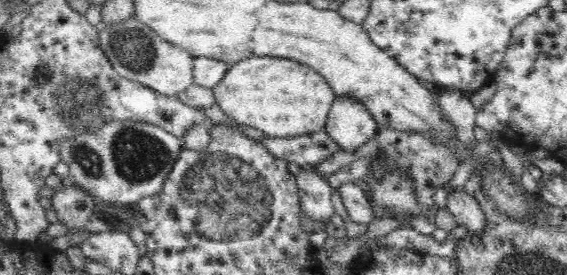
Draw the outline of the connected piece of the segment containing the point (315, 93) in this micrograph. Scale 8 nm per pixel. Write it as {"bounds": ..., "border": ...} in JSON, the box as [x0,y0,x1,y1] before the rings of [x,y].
{"bounds":[211,56,335,138],"border":[[[251,56],[236,61],[211,90],[216,105],[230,120],[278,138],[323,130],[335,100],[330,85],[318,72],[298,61],[271,56]]]}

